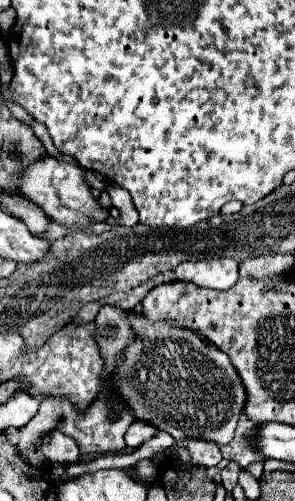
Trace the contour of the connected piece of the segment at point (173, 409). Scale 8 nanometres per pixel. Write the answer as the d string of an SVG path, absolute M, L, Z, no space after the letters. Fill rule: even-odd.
M135 312L131 322L135 332L139 334L139 340L135 342L135 346L125 350L125 358L121 360L121 366L117 366L115 370L113 384L115 390L133 408L135 418L151 422L159 430L169 432L175 440L205 438L217 442L219 446L231 442L237 420L241 416L245 390L241 390L241 380L237 378L237 372L233 370L229 358L225 358L225 354L215 350L211 342L205 342L201 336L197 336L187 328L179 328L167 322L153 324L147 318L143 318L141 312Z

